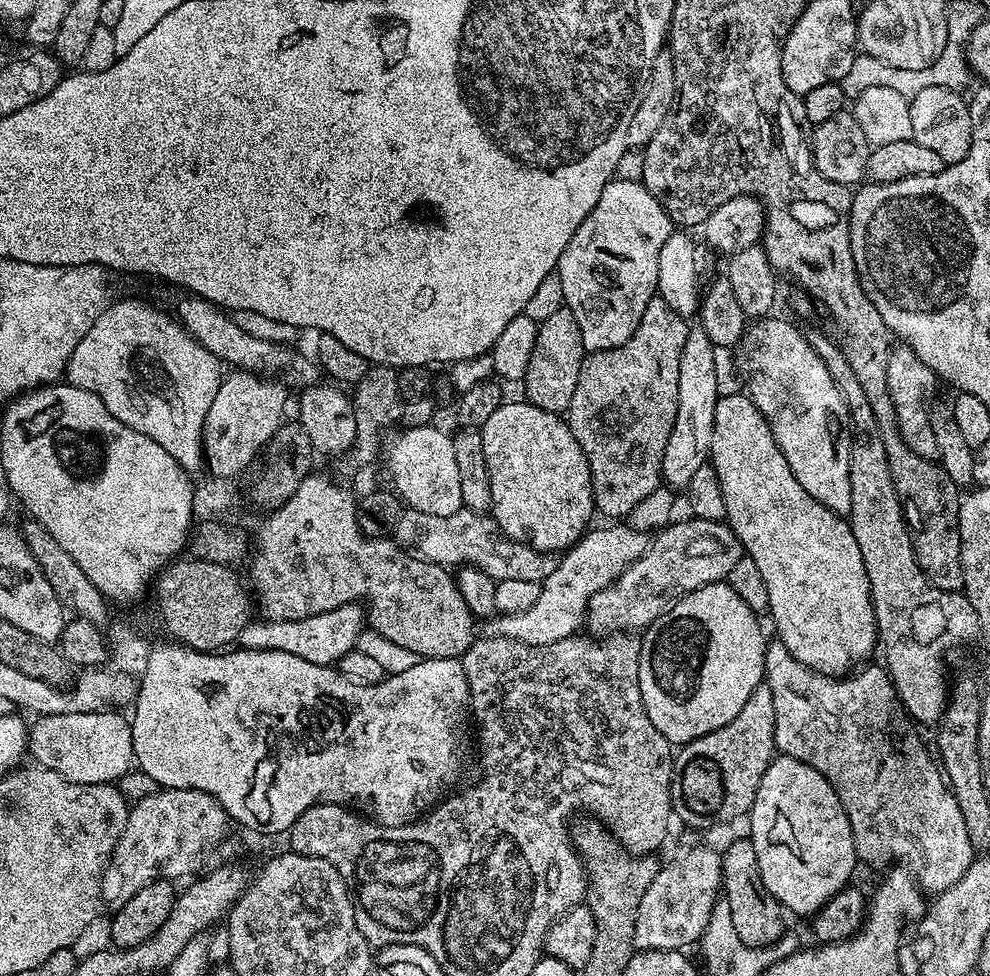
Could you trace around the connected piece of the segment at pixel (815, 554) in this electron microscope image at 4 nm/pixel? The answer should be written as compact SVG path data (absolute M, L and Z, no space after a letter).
M739 390L729 396L721 396L716 401L710 463L718 476L718 482L724 495L724 505L726 506L724 520L728 527L734 530L743 555L754 558L754 562L758 566L758 571L762 574L762 582L766 582L766 595L770 598L767 615L769 617L772 616L772 624L776 627L777 634L780 635L777 636L779 643L784 644L786 650L790 650L792 657L798 662L802 662L802 666L806 666L812 672L837 678L849 675L857 666L863 665L869 659L867 656L872 651L877 651L878 648L876 615L874 614L874 606L872 605L870 578L866 574L866 566L862 562L862 550L858 550L858 538L854 538L851 523L841 513L832 512L826 506L822 506L822 502L810 498L810 494L806 494L806 490L802 490L802 482L798 482L798 478L794 478L794 474L790 470L790 466L786 462L782 450L776 444L776 439L772 437L772 431L766 422L766 418L754 406L752 399L743 391Z

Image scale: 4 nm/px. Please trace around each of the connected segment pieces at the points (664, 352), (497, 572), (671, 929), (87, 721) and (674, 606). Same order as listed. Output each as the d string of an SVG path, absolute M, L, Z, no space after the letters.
M654 298L646 306L634 334L630 334L622 346L585 355L578 370L574 398L570 398L566 409L566 419L568 429L586 454L592 503L599 515L601 512L612 516L608 518L628 518L631 511L662 484L662 454L674 426L674 414L678 412L678 362L682 358L682 346L686 346L689 327L685 317L674 314L664 300Z
M408 508L401 511L400 516L396 520L394 529L394 539L401 549L414 550L415 555L422 560L429 560L435 564L445 566L471 566L478 571L484 571L492 580L512 580L525 582L543 582L547 576L554 574L554 566L557 557L550 552L539 552L517 540L512 540L504 533L501 528L492 519L491 515L481 515L479 512L471 512L470 509L459 508L454 514L449 516L439 516L438 514L422 514L418 510Z
M692 848L677 860L670 861L665 868L664 865L657 867L654 882L646 886L646 894L642 894L642 902L638 906L633 949L674 952L699 941L724 882L720 857L721 853L712 848Z
M113 709L82 714L44 715L29 727L28 754L39 767L54 770L72 784L115 783L126 776L134 762L133 732L129 717Z
M721 582L719 584L702 586L698 590L686 594L680 600L669 604L665 612L653 624L643 629L642 639L640 640L640 665L638 666L638 686L642 690L642 702L644 703L646 714L650 718L650 722L654 722L657 730L673 746L689 744L692 740L702 738L706 734L710 734L714 730L726 726L736 717L738 710L742 710L742 706L746 706L746 698L750 698L750 694L754 694L756 687L764 680L766 639L764 640L764 632L760 629L760 620L761 617L757 613L752 612L750 606L746 606L746 602L742 602L742 598L738 598L738 594L734 594L734 590L727 582Z

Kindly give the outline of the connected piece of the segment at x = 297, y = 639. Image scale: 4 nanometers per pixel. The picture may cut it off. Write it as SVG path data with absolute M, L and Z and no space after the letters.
M349 602L334 610L297 620L253 619L240 631L239 647L254 650L280 650L306 658L306 662L335 665L356 647L356 640L366 628L366 612L359 603Z

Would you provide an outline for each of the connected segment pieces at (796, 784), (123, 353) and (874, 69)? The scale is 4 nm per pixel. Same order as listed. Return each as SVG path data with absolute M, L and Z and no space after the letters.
M780 754L768 763L768 769L762 774L762 782L756 791L756 797L752 803L752 810L747 817L748 824L752 827L750 838L754 842L754 854L758 854L758 870L760 871L760 880L766 886L766 890L770 890L770 894L779 902L781 909L793 912L796 916L811 917L813 912L818 911L830 898L843 888L849 887L852 871L858 865L858 857L856 847L854 846L854 834L850 830L850 818L846 814L846 810L842 806L842 802L838 798L838 794L834 790L834 786L830 782L826 782L826 778L822 778L822 774L818 774L818 770L814 770L806 762L795 760L789 756Z
M120 300L108 305L108 308L86 330L82 342L74 346L74 354L68 359L67 379L76 388L90 390L98 394L106 406L127 426L128 431L146 434L154 438L170 458L174 458L185 470L201 467L204 455L203 422L222 379L221 361L210 350L206 350L196 341L180 323L179 319L167 316L140 300Z
M949 27L948 41L942 54L929 68L922 70L898 70L894 66L886 66L886 62L878 62L878 58L857 54L842 81L845 97L855 98L858 94L862 94L862 90L870 90L870 86L887 86L888 89L898 90L898 94L909 98L916 96L918 90L926 90L926 86L942 86L949 88L951 92L964 90L968 79L973 79L974 76L972 69L968 66L968 33L967 27Z

